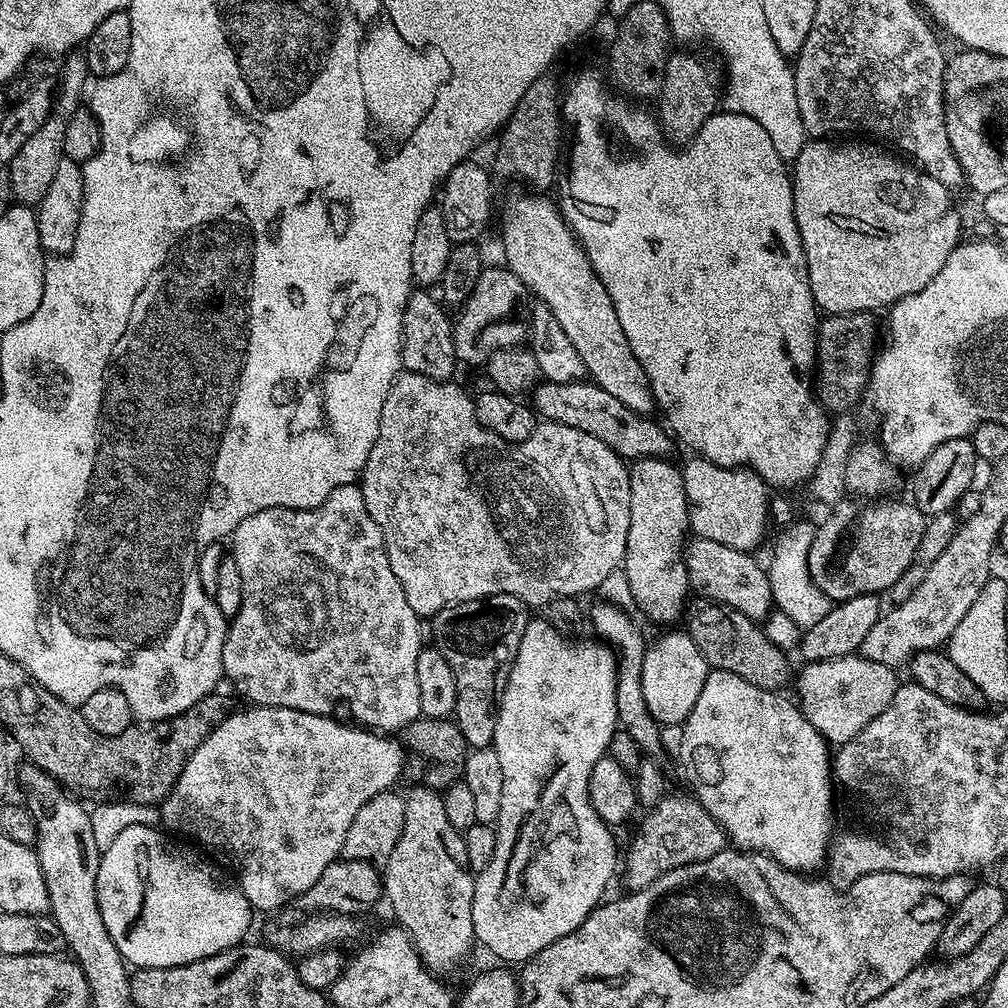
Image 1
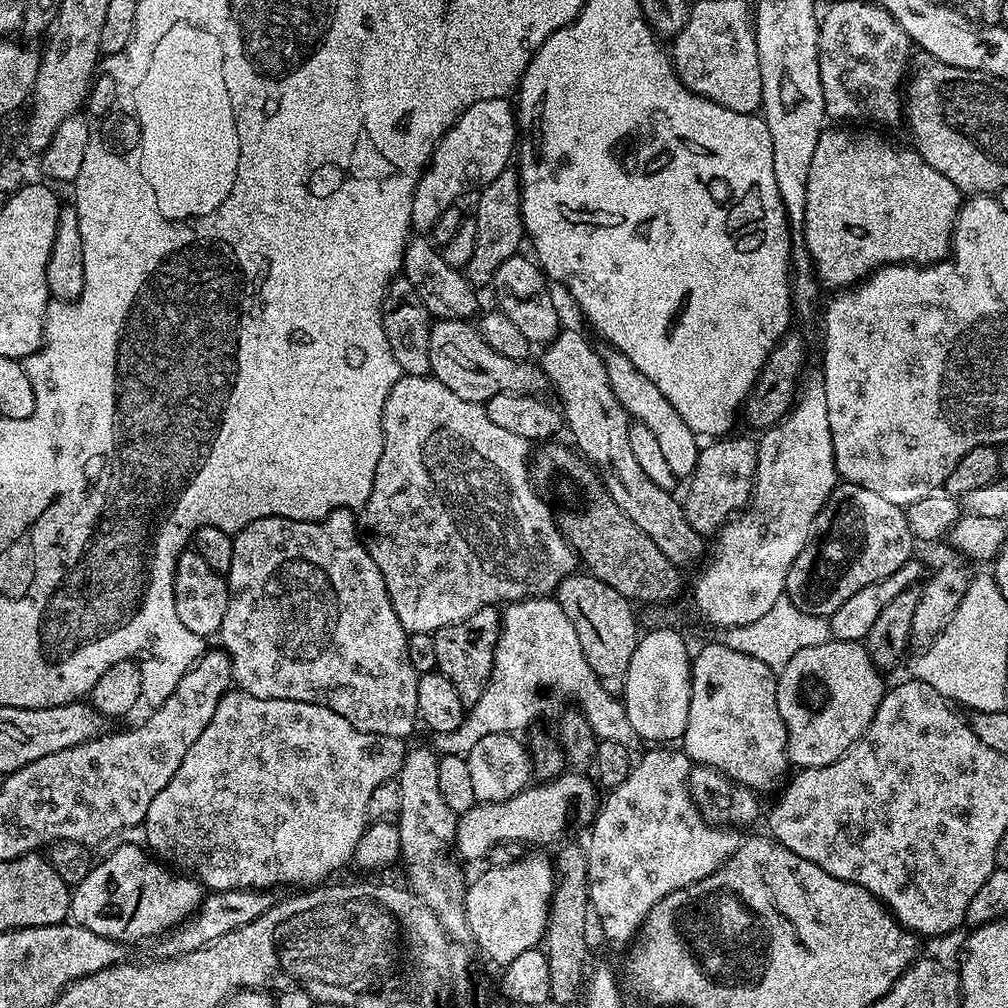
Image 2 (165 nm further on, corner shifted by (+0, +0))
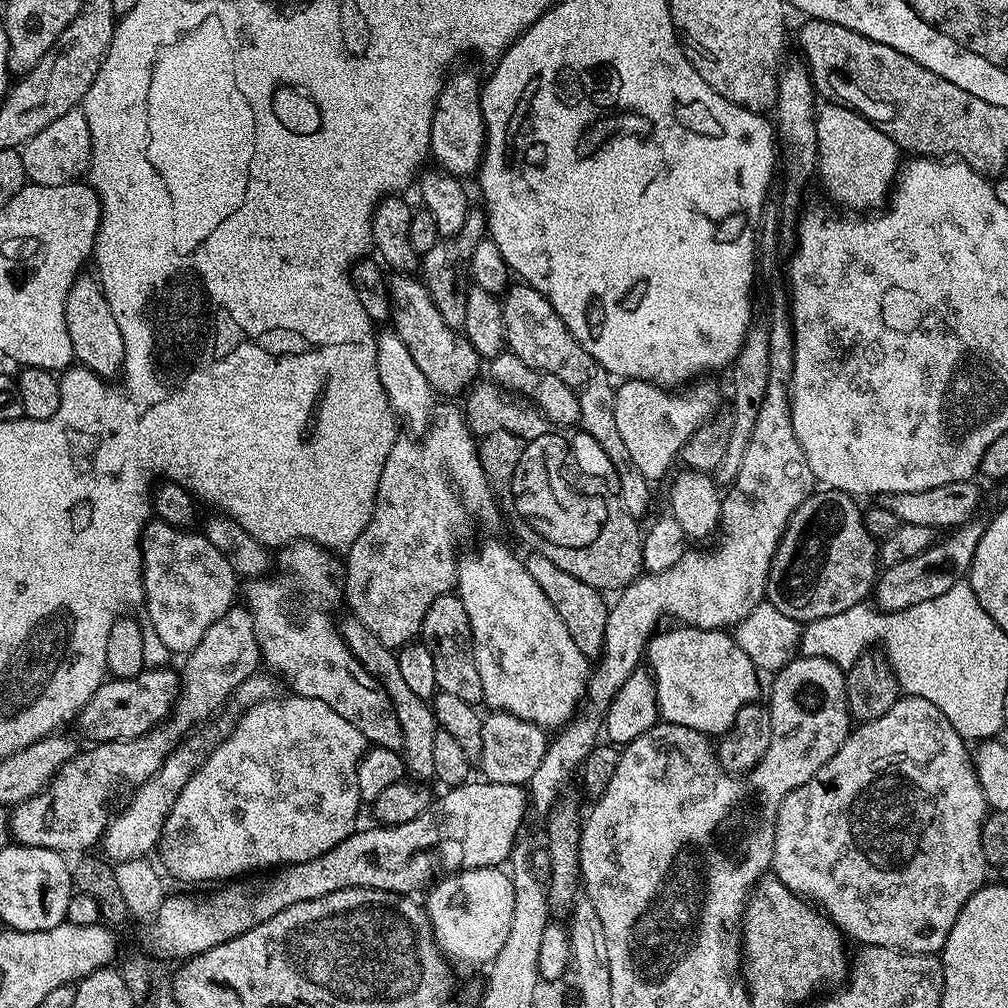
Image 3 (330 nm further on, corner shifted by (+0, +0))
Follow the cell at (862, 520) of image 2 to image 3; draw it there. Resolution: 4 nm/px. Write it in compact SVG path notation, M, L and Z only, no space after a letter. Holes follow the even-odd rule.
M824 488L794 510L772 559L766 589L766 600L786 618L799 622L830 618L873 595L878 579L878 541L866 530L861 505L856 504L847 492Z

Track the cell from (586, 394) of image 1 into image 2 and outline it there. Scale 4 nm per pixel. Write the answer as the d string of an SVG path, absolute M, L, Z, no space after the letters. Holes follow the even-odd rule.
M467 319L436 320L430 330L430 366L431 375L442 382L448 390L453 391L458 398L463 398L475 404L485 404L500 393L526 393L529 396L540 396L549 391L548 376L535 359L519 360L506 358L506 354L498 354L490 346L486 346L486 338L482 338L479 327Z

